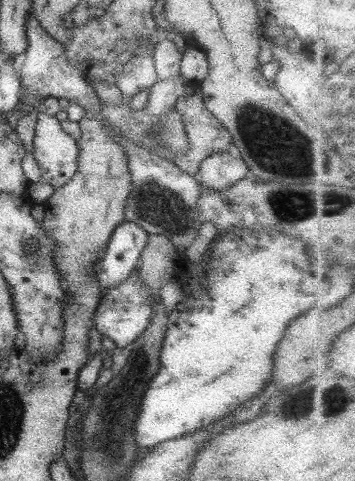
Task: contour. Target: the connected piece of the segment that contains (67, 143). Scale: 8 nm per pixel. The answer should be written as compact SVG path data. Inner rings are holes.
M52 96L46 97L42 104L28 107L20 103L18 108L22 111L32 110L36 114L35 130L33 135L33 155L40 168L42 182L49 183L54 189L64 185L74 174L76 169L77 145L69 134L66 134L56 118L56 113L60 110L62 103Z

